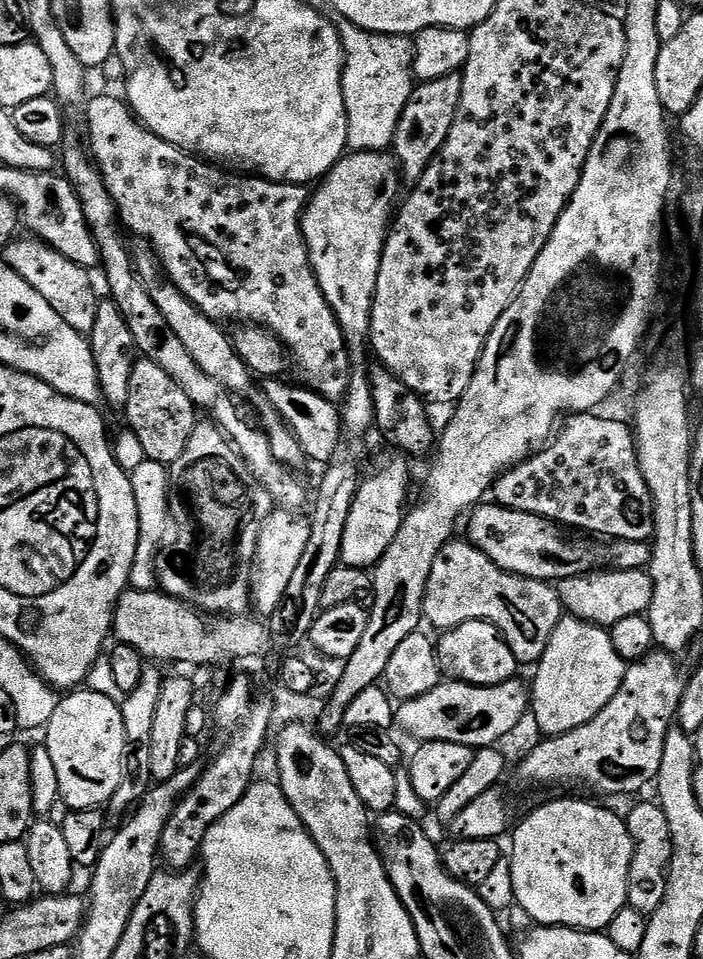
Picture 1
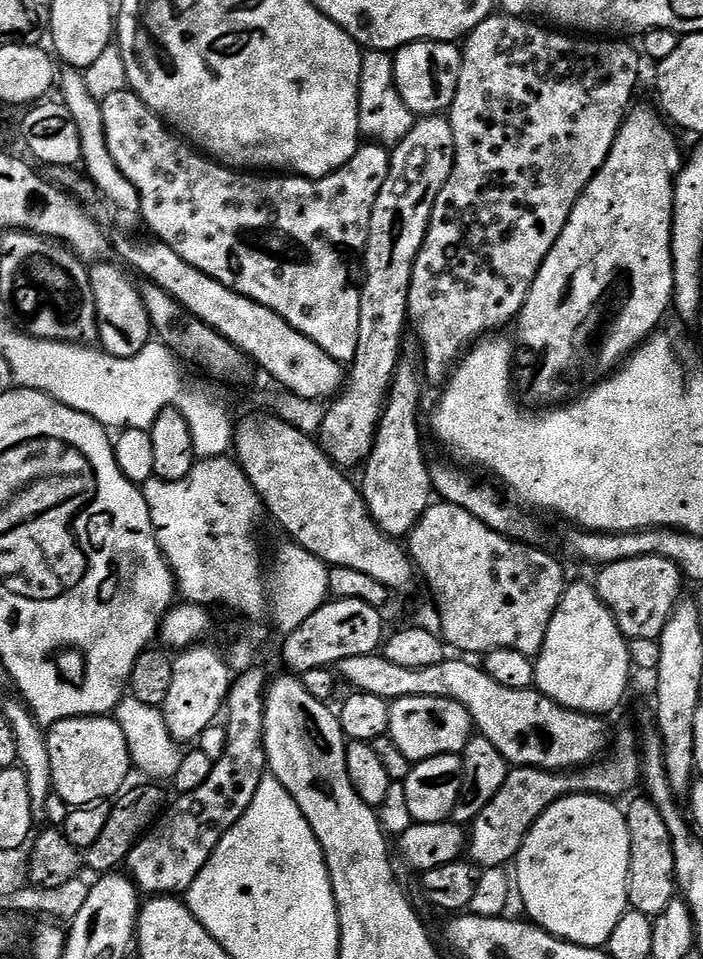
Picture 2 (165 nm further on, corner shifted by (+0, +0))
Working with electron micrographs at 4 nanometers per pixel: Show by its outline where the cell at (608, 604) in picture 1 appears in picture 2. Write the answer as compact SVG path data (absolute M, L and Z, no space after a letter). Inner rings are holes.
M639 556L605 564L597 572L596 593L615 618L620 633L629 641L659 641L670 614L682 599L680 567L661 556Z

